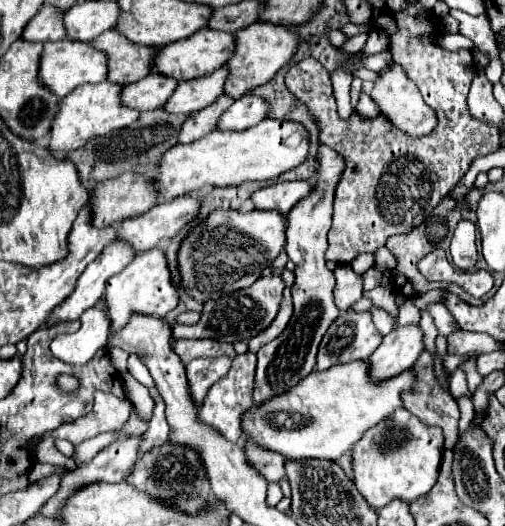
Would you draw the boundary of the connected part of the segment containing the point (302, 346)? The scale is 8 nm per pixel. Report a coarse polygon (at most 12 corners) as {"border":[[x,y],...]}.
{"border":[[319,145],[317,183],[285,217],[295,311],[257,351],[255,405],[297,385],[339,309],[325,265],[345,161]]}

